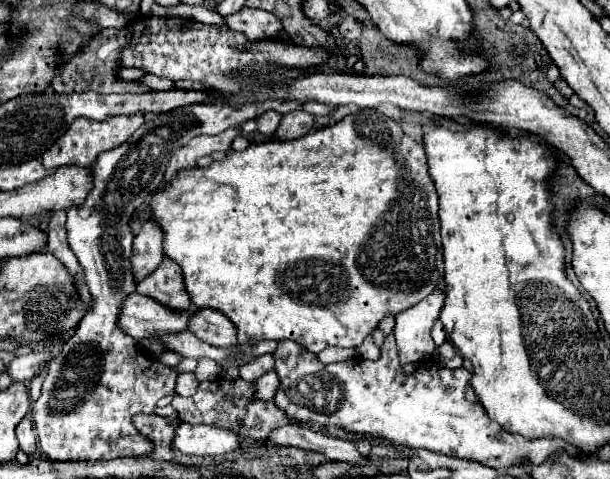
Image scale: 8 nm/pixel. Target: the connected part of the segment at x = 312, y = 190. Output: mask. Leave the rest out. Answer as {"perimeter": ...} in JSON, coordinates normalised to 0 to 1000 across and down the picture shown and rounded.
{"perimeter":[[[587,230],[544,263],[525,267],[479,296],[443,292],[430,301],[410,301],[400,317],[374,317],[364,338],[351,338],[338,351],[302,355],[285,372],[279,388],[252,409],[249,438],[256,463],[269,480],[269,530],[295,551],[302,593],[318,639],[351,643],[370,656],[390,685],[390,714],[400,718],[472,706],[502,722],[515,739],[544,722],[584,727],[623,681],[633,660],[649,660],[649,605],[662,605],[669,618],[666,639],[672,639],[682,635],[685,622],[698,622],[705,610],[711,610],[725,580],[718,405],[702,363],[695,309],[689,296],[672,288],[652,255],[613,230]]]}

